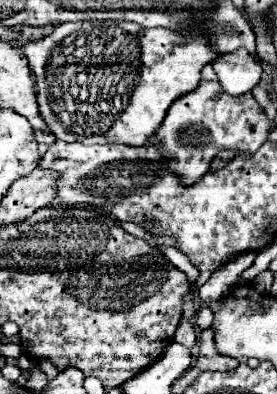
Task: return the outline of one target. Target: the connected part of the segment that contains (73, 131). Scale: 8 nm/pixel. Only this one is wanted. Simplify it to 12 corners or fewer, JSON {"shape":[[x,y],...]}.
{"shape":[[55,26],[21,48],[63,142],[143,146],[219,58],[203,30]]}

